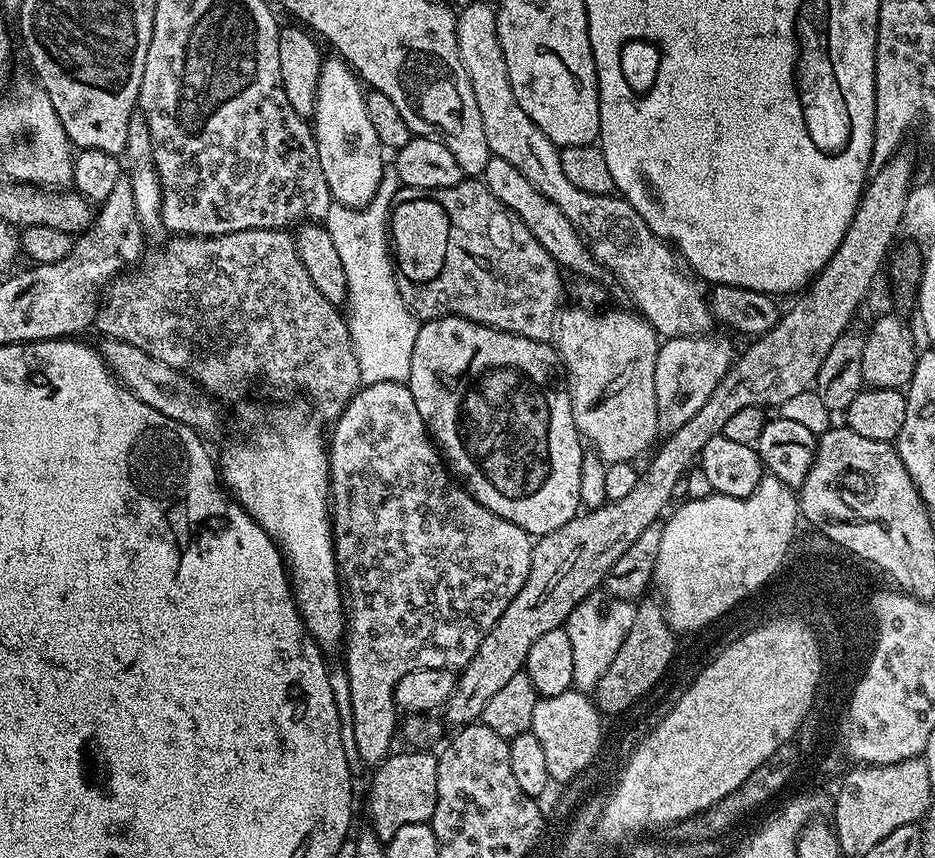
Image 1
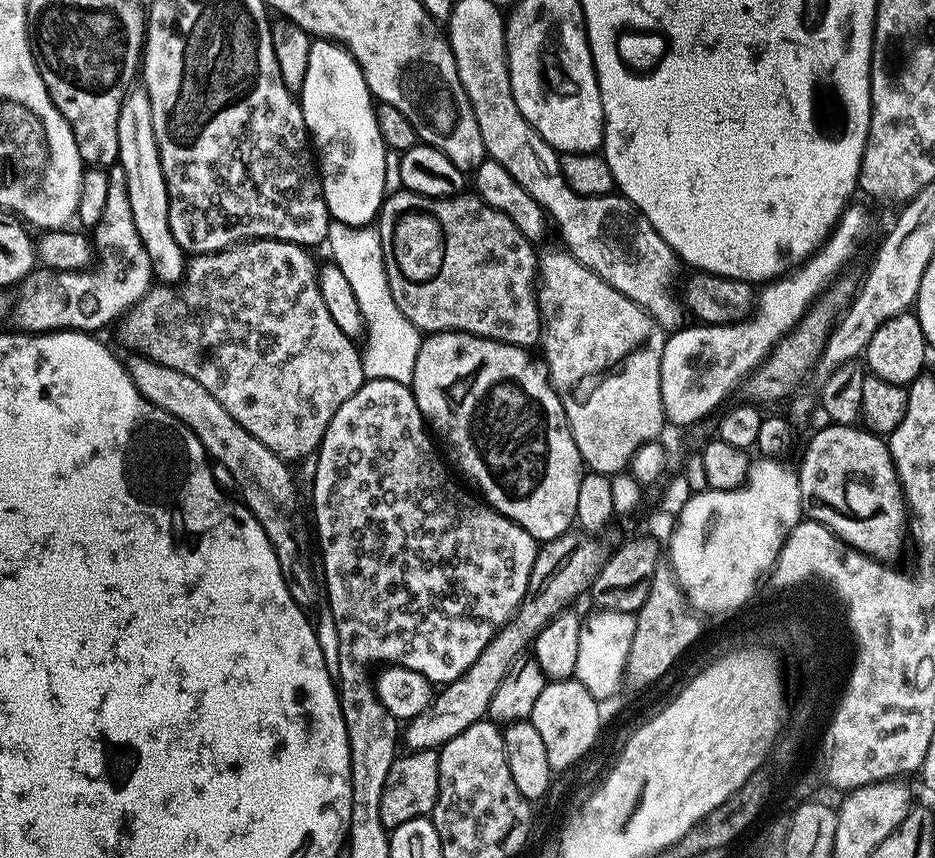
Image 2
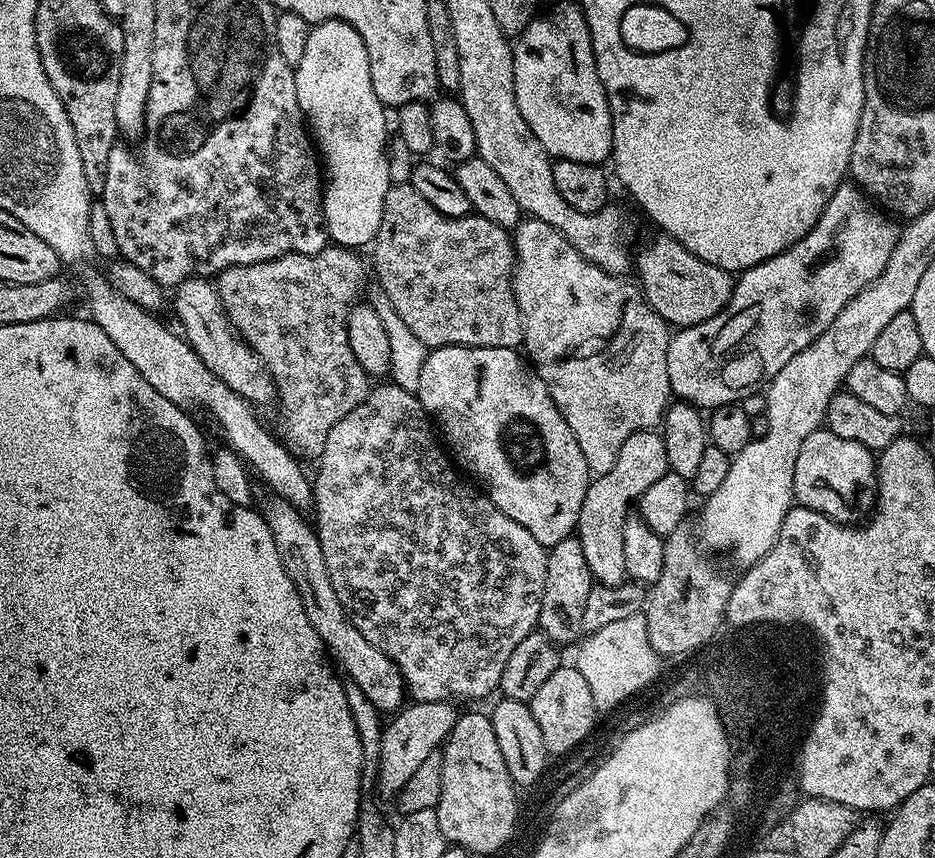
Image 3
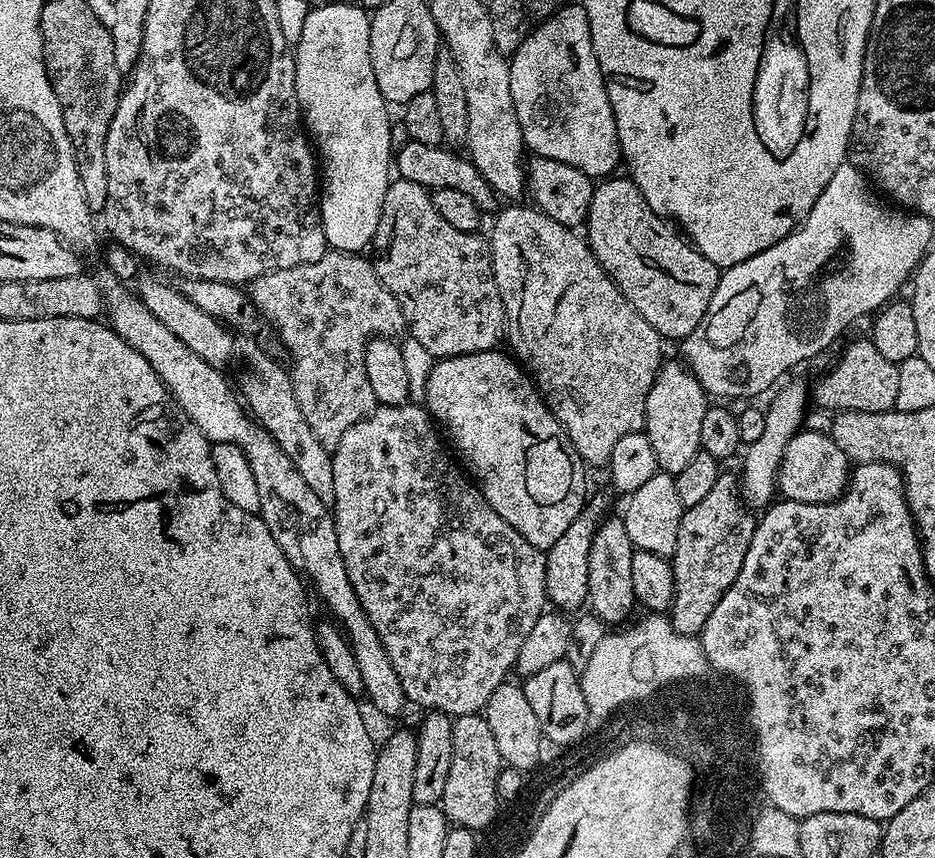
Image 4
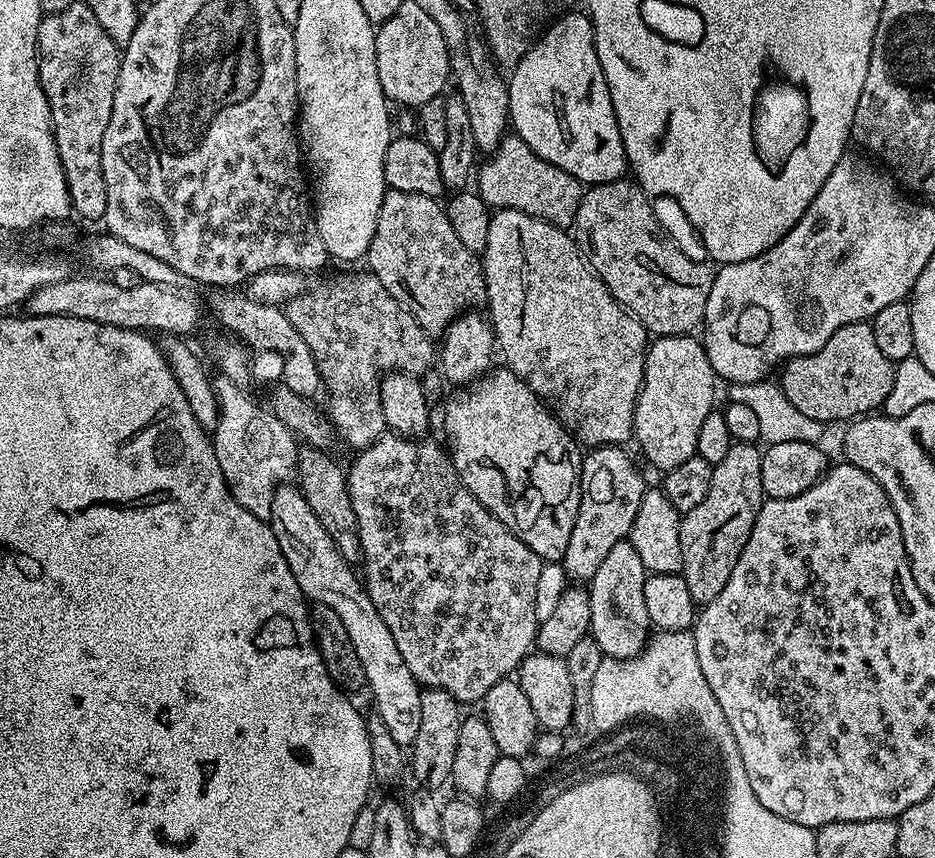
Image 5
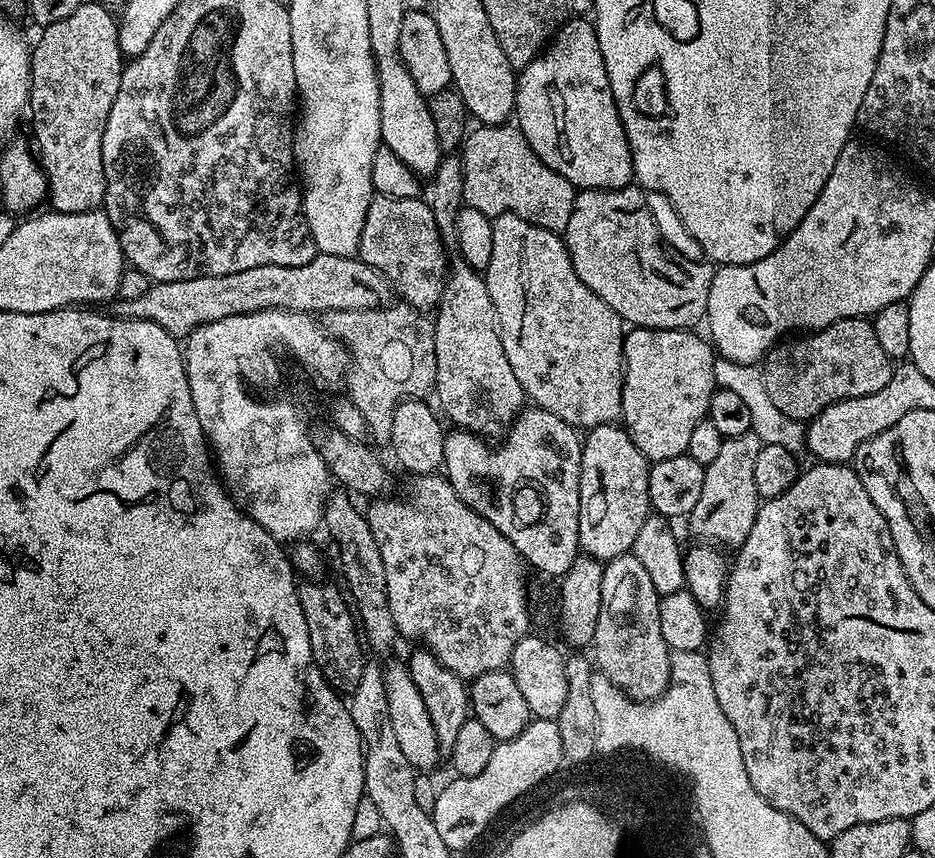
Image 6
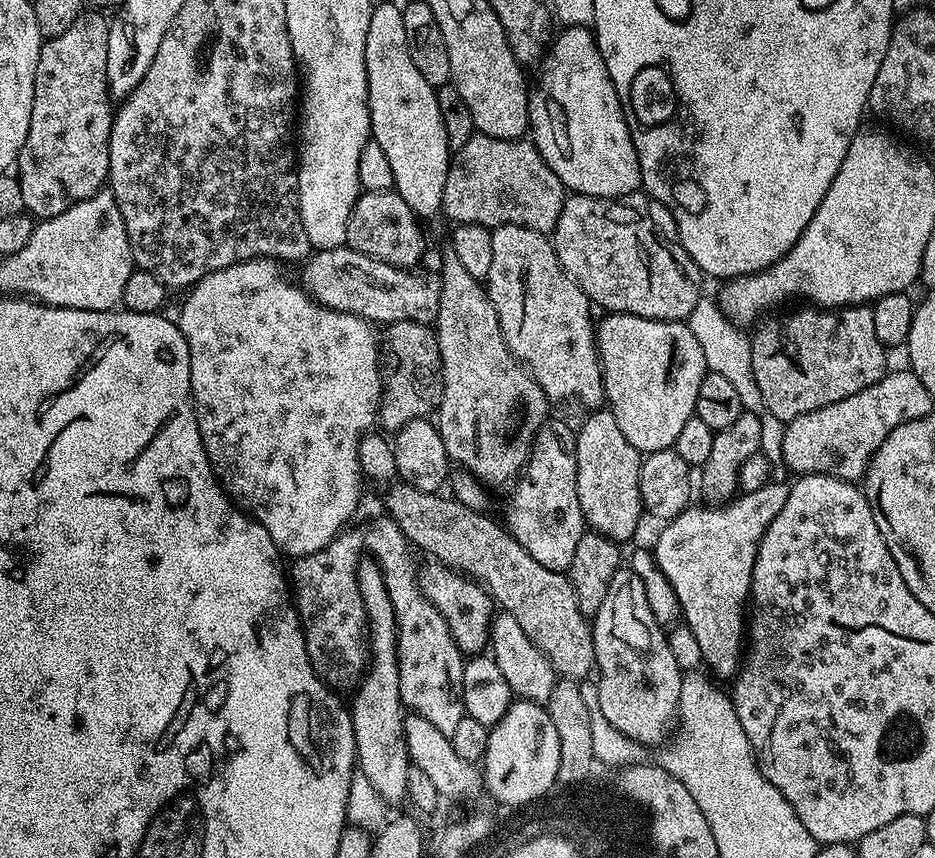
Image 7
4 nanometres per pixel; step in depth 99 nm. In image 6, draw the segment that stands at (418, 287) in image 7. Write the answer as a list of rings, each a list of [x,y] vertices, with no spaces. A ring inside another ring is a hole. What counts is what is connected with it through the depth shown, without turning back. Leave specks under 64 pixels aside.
[[[319,253],[306,266],[254,266],[254,270],[238,270],[238,274],[222,274],[221,276],[203,276],[202,278],[186,278],[182,282],[149,283],[146,294],[133,300],[117,299],[115,315],[130,320],[152,320],[162,330],[177,338],[186,338],[198,326],[206,322],[218,322],[218,318],[230,318],[234,314],[250,314],[271,308],[281,308],[283,312],[311,312],[327,314],[338,310],[362,310],[378,308],[389,303],[390,285],[387,278],[378,270],[374,270],[366,262],[356,256],[335,256]]]

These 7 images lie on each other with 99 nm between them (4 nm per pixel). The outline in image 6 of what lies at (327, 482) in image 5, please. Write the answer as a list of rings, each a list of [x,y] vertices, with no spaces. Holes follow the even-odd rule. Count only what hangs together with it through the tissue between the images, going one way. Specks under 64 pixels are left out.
[[[333,491],[324,501],[322,528],[332,535],[332,540],[336,543],[336,552],[340,555],[340,572],[344,575],[343,587],[354,605],[363,639],[366,644],[368,639],[368,644],[374,651],[384,652],[398,640],[398,633],[386,594],[386,568],[382,566],[382,550],[378,542],[374,542],[374,534],[370,534],[367,515],[352,505],[353,497],[347,491],[337,491]]]

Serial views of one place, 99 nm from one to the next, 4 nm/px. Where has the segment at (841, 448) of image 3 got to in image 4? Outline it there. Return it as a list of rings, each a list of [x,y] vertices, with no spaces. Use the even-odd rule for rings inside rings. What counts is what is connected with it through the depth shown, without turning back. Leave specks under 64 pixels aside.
[[[801,430],[794,438],[790,438],[790,442],[782,454],[782,462],[776,475],[776,486],[783,499],[807,504],[829,504],[830,501],[839,500],[844,495],[849,483],[850,461],[846,454],[842,454],[842,450],[838,450],[838,446],[829,433]]]

